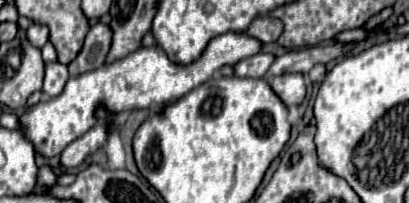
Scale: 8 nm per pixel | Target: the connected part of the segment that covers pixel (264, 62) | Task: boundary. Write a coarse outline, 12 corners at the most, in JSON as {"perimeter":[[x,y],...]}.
{"perimeter":[[257,53],[235,65],[237,77],[263,77],[275,55]]}

